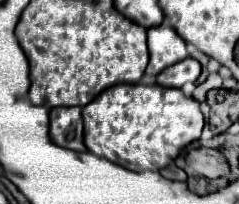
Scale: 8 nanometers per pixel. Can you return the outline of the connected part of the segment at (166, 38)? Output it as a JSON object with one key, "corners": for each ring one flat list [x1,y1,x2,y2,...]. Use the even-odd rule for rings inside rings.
{"corners":[[166,21,154,29,148,29,148,51,150,51,150,63,146,69,148,79,154,79,162,69,188,57,186,43,182,41,182,37,178,37,178,33,174,33,170,23]]}

